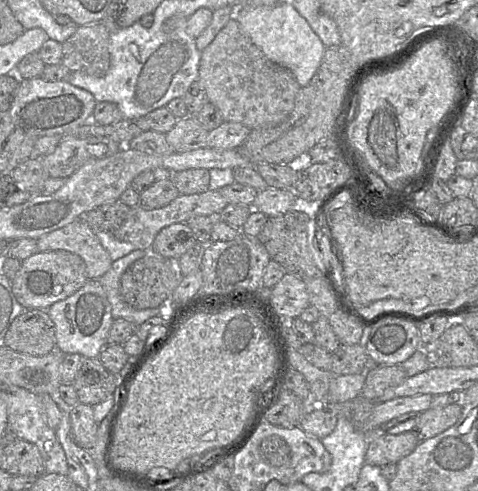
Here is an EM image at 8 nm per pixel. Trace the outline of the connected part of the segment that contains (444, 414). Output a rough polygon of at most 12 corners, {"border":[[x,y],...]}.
{"border":[[460,403],[429,408],[417,416],[420,441],[453,426]]}

